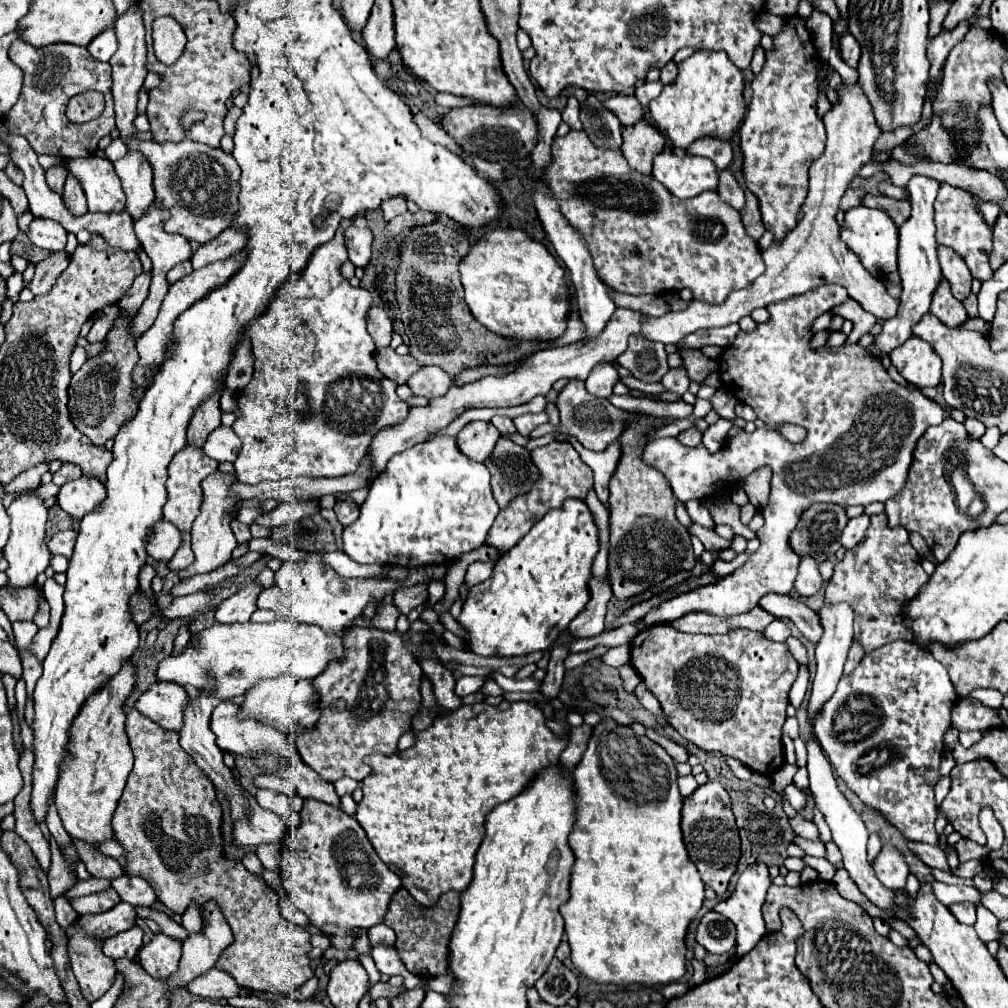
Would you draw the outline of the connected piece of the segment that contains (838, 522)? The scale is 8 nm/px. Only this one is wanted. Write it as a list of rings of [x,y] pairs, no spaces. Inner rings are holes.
[[[818,505],[816,513],[802,513],[796,529],[790,535],[790,545],[792,545],[792,549],[794,549],[796,555],[800,555],[800,557],[810,555],[818,563],[826,561],[828,557],[830,557],[830,561],[836,561],[834,553],[840,549],[838,537],[842,533],[842,529],[846,527],[848,517],[846,517],[846,513],[832,513],[832,511],[836,511],[832,505]]]

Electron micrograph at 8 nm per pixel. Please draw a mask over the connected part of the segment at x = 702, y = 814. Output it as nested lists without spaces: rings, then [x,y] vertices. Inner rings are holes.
[[[708,781],[700,785],[688,799],[684,799],[682,831],[690,859],[698,867],[704,885],[712,887],[716,895],[722,897],[728,889],[730,877],[736,873],[736,863],[740,859],[740,837],[734,823],[728,791],[720,783]]]

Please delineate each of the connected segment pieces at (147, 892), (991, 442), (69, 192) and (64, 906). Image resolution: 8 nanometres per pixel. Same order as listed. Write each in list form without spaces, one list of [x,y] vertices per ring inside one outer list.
[[[118,877],[112,881],[112,889],[120,895],[122,901],[134,907],[152,907],[156,903],[156,893],[142,877]]]
[[[996,427],[992,429],[986,429],[986,433],[980,437],[980,443],[986,447],[986,449],[994,449],[996,447],[996,443],[998,443],[998,439],[1000,439],[1000,431],[996,431]]]
[[[70,175],[66,179],[66,185],[64,185],[64,205],[68,207],[68,211],[72,211],[72,215],[84,215],[88,209],[86,209],[86,197],[84,197],[84,191],[80,189],[80,183]]]
[[[60,895],[56,901],[54,901],[54,909],[56,909],[56,921],[62,925],[62,931],[66,935],[68,927],[78,919],[78,913],[70,907],[70,901],[64,899],[64,895]]]

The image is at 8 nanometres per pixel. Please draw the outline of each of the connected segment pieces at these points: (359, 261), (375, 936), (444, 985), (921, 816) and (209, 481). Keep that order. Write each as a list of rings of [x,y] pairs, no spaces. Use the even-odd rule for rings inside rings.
[[[352,225],[346,229],[346,249],[348,259],[354,267],[366,267],[372,255],[372,233],[364,225]]]
[[[380,923],[374,927],[371,927],[368,930],[368,937],[371,946],[378,943],[393,945],[396,940],[394,931],[388,926],[384,925],[384,923]]]
[[[452,974],[432,977],[432,979],[428,979],[427,981],[429,990],[444,995],[449,995],[452,992],[452,983],[454,983],[454,977],[452,977]]]
[[[892,641],[884,647],[864,655],[850,675],[842,675],[836,693],[814,719],[814,735],[836,775],[858,799],[876,809],[892,827],[906,839],[922,841],[940,847],[934,831],[938,807],[934,801],[934,785],[940,779],[940,757],[944,749],[944,733],[950,729],[950,713],[956,703],[956,689],[948,671],[938,663],[928,649],[918,647],[914,641]]]
[[[216,471],[214,475],[206,477],[202,481],[202,489],[204,489],[204,501],[200,507],[200,515],[196,517],[196,521],[192,523],[192,551],[194,551],[194,563],[182,571],[178,571],[180,579],[190,579],[192,575],[200,575],[200,573],[210,573],[218,567],[222,567],[224,563],[230,561],[232,557],[232,549],[238,545],[238,541],[232,535],[230,529],[230,509],[238,507],[238,501],[234,497],[230,497],[228,487],[236,483],[236,479],[224,475],[222,471]]]

